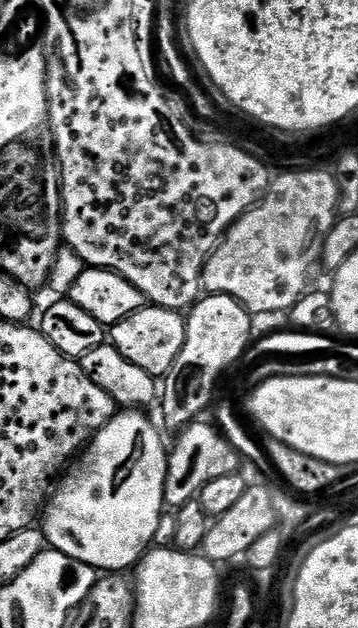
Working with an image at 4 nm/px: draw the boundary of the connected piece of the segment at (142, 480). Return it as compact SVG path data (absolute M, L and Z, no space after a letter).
M142 410L119 411L94 435L93 440L86 445L84 451L77 457L73 467L61 477L60 483L53 489L52 495L44 509L44 515L40 520L42 534L46 538L47 545L53 551L68 554L68 558L84 562L88 566L101 570L103 573L122 574L127 571L125 568L133 569L142 557L146 555L148 546L154 544L156 526L160 526L160 518L164 515L164 509L167 507L166 471L168 470L168 444L162 441L162 436L158 433L157 426L146 415L147 413Z

